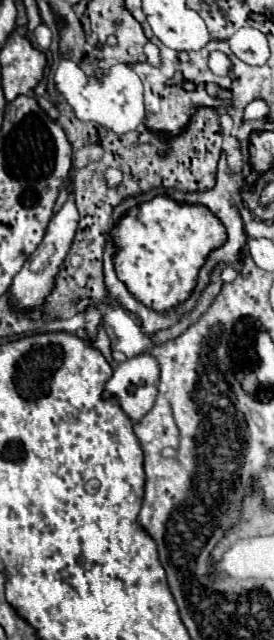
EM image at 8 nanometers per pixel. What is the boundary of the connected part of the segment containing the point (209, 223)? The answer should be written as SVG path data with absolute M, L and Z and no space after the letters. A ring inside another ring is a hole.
M156 196L132 208L116 228L110 230L120 246L114 264L118 278L148 308L168 310L188 298L210 250L226 240L222 222L202 206L180 206L168 196Z

